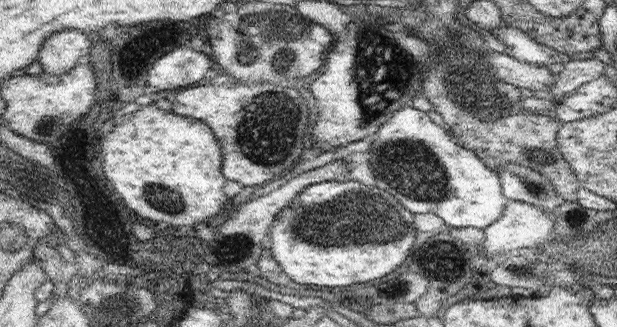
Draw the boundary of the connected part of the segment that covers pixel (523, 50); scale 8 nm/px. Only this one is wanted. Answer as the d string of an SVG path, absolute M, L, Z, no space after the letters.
M507 22L501 23L495 29L489 29L489 33L507 46L509 49L506 53L519 62L548 67L551 64L557 64L557 62L566 63L570 60L570 57L565 53L536 42L523 29Z

